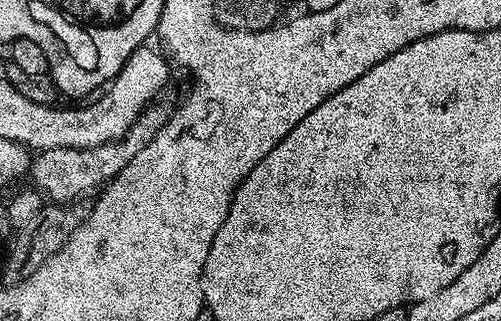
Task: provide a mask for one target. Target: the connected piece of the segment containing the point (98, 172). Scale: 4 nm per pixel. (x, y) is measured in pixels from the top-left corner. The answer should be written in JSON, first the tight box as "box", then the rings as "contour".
{"box":[30,104,169,204],"contour":[[[151,104],[145,107],[133,126],[117,142],[91,148],[41,149],[40,155],[37,153],[33,157],[30,167],[30,179],[32,178],[33,182],[31,185],[52,204],[75,202],[88,196],[84,194],[90,193],[91,190],[99,191],[116,178],[118,172],[122,172],[122,168],[126,168],[130,160],[134,160],[134,156],[138,156],[138,152],[142,152],[142,148],[146,148],[146,144],[150,144],[150,140],[154,140],[154,136],[158,136],[160,129],[168,123],[169,111],[158,105]]]}

